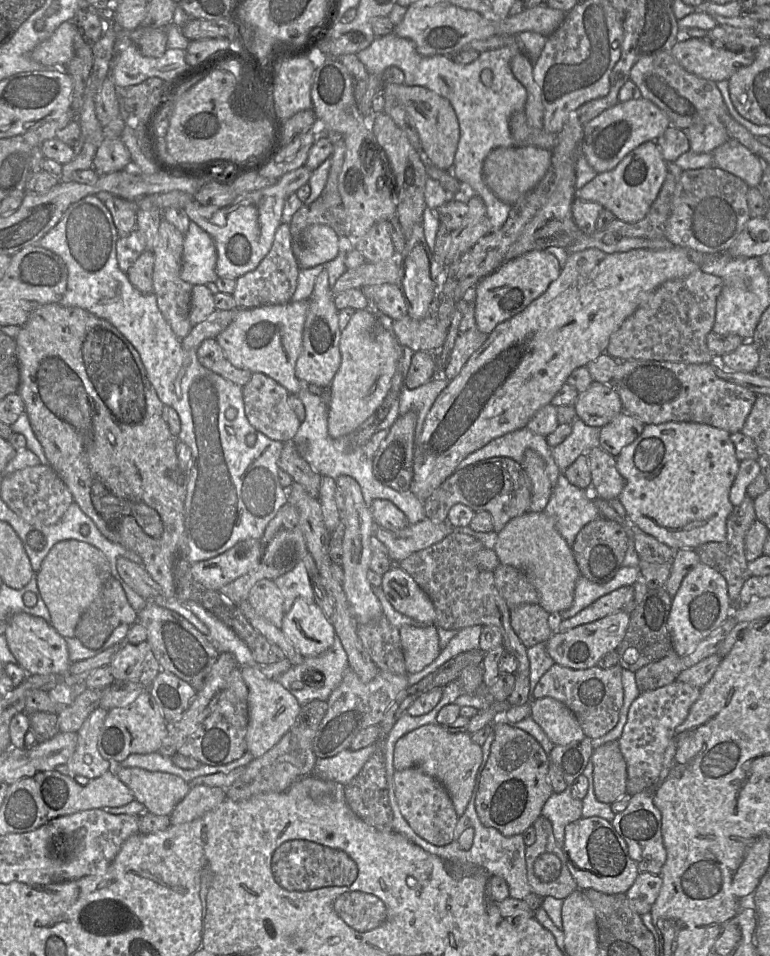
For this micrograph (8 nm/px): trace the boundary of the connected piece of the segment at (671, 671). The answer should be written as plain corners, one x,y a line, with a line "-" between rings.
672,650
661,660
636,671
636,684
640,692
654,690
674,682
683,670
682,657

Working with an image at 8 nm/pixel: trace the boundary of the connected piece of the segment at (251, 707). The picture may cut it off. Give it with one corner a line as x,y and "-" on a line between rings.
241,666
240,670
248,688
247,751
254,758
258,758
277,744
282,736
290,730
300,712
301,705
280,682
266,678
254,666

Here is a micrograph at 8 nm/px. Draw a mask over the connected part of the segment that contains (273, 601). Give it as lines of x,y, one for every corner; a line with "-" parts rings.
261,579
251,588
247,601
255,613
281,629
284,598
272,579

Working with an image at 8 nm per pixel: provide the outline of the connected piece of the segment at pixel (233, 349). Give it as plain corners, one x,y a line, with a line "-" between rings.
303,300
290,301
282,305
240,309
234,320
217,336
216,340
233,366
249,370
251,373
263,373
283,386
291,395
297,395
301,389
301,382
296,377
295,366
302,352
303,329
308,307
309,300

